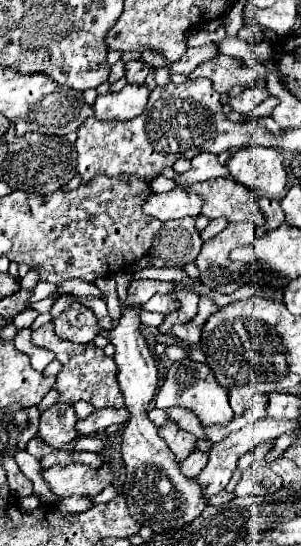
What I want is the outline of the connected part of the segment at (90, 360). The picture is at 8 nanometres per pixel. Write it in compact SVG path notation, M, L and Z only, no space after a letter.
M46 323L40 329L32 331L32 341L34 341L34 345L42 345L44 349L54 351L56 359L62 363L62 369L58 373L58 381L54 385L54 389L58 391L60 403L72 405L76 401L88 401L96 409L124 407L124 395L118 385L118 367L116 367L114 359L108 357L100 347L96 347L94 343L78 345L78 343L64 341L54 333L52 323Z

